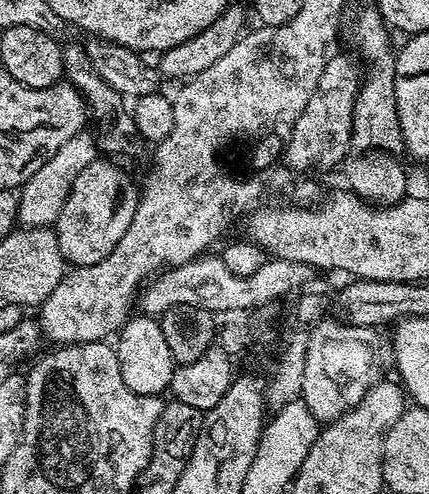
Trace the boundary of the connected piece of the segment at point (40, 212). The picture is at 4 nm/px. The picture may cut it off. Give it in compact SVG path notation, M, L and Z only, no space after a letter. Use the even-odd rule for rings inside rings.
M83 131L72 135L68 143L64 143L56 150L56 155L36 171L21 186L18 198L18 225L28 229L45 229L53 226L58 220L60 211L72 191L72 183L76 183L76 175L84 171L99 156L100 150L96 144L96 137L93 132Z

